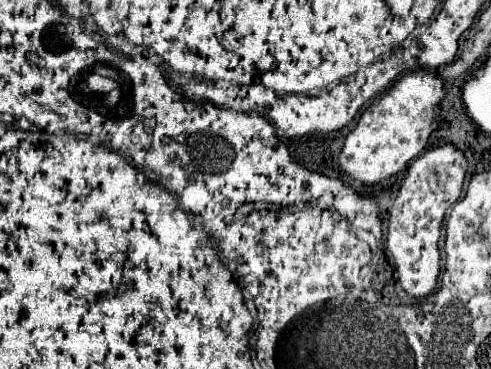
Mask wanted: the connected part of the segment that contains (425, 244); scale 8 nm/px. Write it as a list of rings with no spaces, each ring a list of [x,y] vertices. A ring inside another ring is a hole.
[[[454,144],[426,150],[412,162],[402,188],[390,208],[388,250],[396,264],[396,280],[414,298],[426,298],[436,286],[440,274],[440,224],[446,210],[462,194],[466,170],[468,162],[462,150],[458,150]]]

